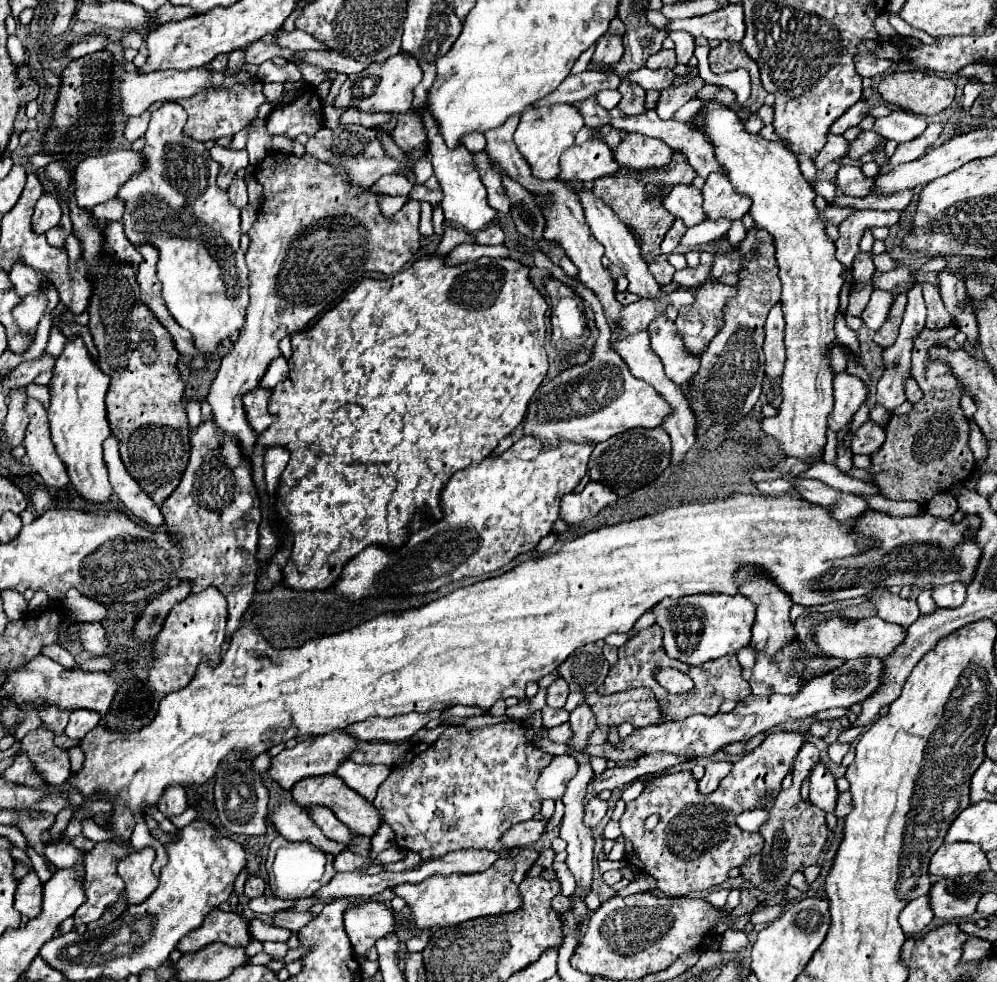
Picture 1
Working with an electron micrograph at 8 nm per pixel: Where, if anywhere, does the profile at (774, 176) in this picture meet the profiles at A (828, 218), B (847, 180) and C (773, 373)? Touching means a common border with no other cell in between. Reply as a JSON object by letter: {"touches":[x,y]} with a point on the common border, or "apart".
{"A":{"touches":[819,220]},"B":"apart","C":{"touches":[783,343]}}

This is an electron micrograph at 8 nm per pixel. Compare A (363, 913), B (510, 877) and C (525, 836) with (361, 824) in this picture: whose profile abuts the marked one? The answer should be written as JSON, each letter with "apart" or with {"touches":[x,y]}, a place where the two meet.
{"A":"apart","B":"apart","C":"apart"}

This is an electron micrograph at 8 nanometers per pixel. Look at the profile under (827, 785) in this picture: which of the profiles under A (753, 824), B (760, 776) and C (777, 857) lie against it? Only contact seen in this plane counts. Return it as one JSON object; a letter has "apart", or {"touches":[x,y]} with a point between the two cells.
{"A":"apart","B":"apart","C":{"touches":[818,807]}}

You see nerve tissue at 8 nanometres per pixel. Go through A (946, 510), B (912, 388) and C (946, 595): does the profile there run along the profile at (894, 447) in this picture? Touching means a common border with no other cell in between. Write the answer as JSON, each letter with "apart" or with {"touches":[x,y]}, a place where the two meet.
{"A":{"touches":[935,494]},"B":{"touches":[918,386]},"C":"apart"}

